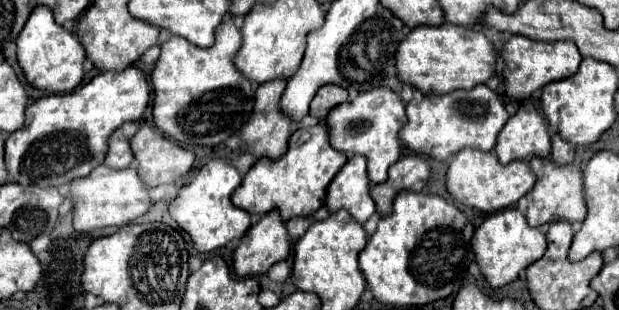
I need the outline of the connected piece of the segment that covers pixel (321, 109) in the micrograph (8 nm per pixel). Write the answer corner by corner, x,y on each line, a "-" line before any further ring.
324,85
320,87
320,91
314,95
312,103
310,103
310,113
312,117
320,119
320,121
326,121
328,113
340,105
340,103
346,103
348,101
348,91
344,87
338,87
338,85

